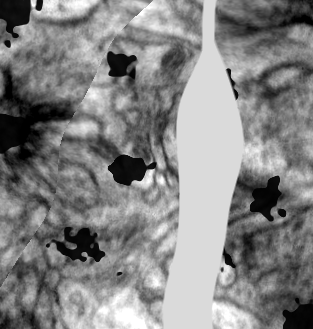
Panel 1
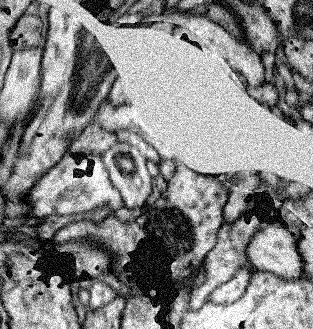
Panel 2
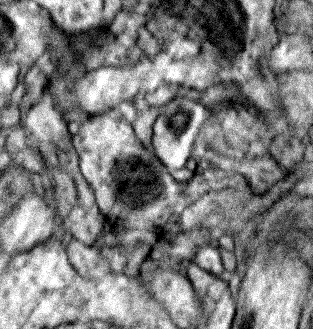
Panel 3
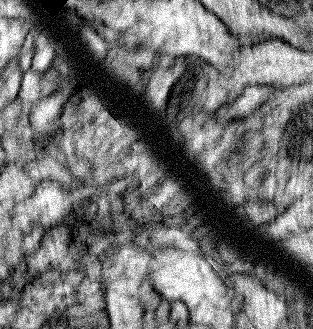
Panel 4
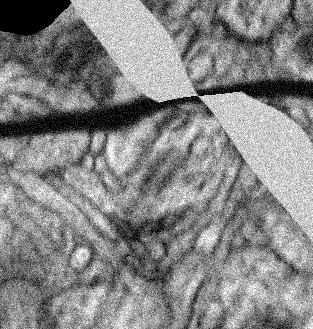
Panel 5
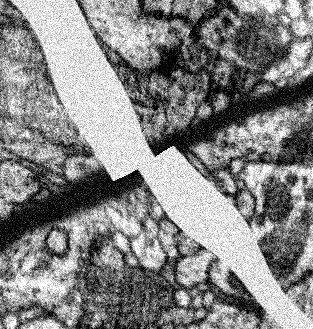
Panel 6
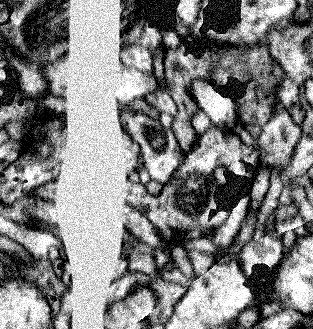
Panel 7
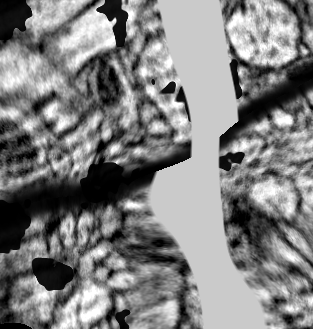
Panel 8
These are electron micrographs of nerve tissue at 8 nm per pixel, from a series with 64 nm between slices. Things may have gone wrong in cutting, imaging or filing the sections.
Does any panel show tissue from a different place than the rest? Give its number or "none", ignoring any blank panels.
6

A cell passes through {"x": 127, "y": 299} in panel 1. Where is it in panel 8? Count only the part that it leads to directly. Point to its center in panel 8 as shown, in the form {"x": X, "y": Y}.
{"x": 71, "y": 328}

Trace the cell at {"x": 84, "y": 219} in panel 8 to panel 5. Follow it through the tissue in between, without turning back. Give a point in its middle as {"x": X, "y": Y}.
{"x": 96, "y": 270}

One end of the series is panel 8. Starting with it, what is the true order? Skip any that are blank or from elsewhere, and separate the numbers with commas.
8, 4, 1, 5, 7, 3, 2

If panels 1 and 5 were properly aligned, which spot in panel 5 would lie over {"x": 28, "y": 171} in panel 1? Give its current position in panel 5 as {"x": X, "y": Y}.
{"x": 244, "y": 173}

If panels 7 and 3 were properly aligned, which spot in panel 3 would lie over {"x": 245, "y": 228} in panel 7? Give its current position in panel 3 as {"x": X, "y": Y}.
{"x": 79, "y": 217}

